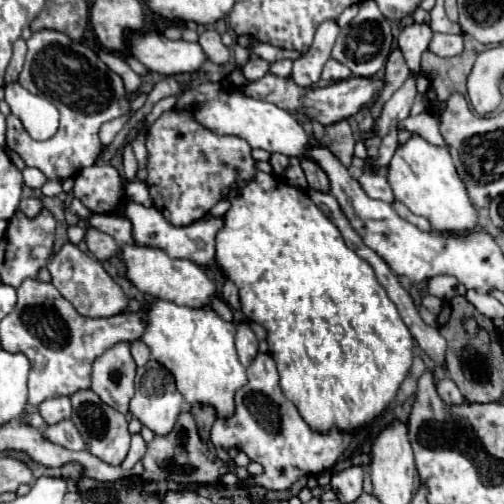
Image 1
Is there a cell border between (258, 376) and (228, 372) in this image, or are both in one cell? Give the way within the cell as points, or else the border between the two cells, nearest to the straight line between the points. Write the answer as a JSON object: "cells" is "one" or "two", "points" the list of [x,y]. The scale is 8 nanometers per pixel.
{"cells":"two","points":[[216,418],[228,419],[233,417],[233,415],[235,414],[235,395],[239,392],[239,389],[242,389],[248,383],[246,368]]}

